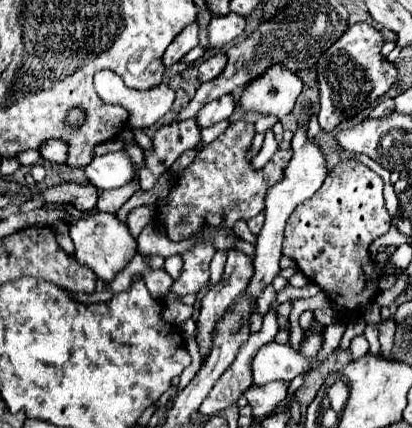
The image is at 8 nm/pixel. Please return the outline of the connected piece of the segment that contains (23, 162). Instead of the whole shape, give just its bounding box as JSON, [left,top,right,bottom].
[16,150,41,168]

